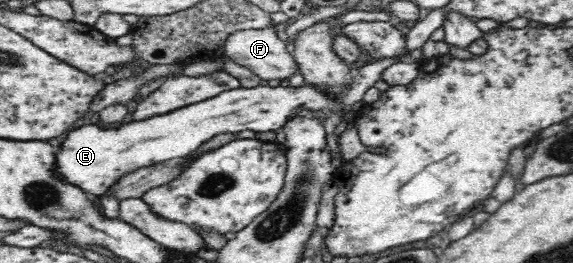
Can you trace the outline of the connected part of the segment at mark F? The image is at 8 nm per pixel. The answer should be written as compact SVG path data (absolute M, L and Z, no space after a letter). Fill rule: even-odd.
M275 24L265 27L265 29L239 29L227 35L223 47L222 56L230 61L253 71L262 82L271 79L284 80L291 78L298 70L295 58L285 48L285 43L277 36Z

